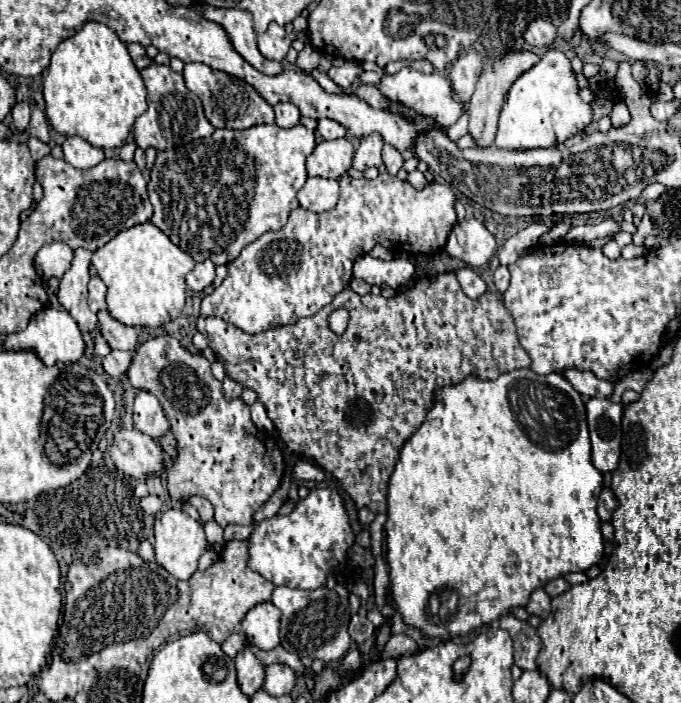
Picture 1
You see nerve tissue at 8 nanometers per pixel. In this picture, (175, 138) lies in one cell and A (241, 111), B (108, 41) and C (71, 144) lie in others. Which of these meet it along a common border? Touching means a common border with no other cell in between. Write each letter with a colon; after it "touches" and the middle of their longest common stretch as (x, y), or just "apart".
A: touches (199, 100)
B: touches (146, 99)
C: apart

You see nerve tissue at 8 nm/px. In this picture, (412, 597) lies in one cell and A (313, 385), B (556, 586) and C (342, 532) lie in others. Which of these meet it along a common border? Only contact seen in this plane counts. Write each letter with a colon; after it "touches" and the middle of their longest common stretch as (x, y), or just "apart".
A: touches (427, 412)
B: touches (551, 580)
C: apart

